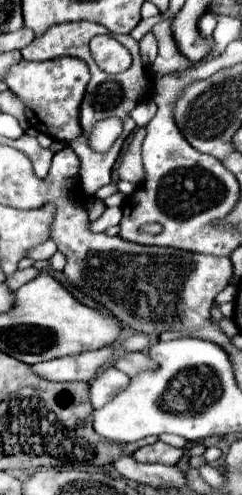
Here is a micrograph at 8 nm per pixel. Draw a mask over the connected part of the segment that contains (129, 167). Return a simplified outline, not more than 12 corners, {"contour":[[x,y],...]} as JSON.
{"contour":[[138,129],[120,163],[118,177],[140,185],[146,177],[142,165],[142,141]]}

